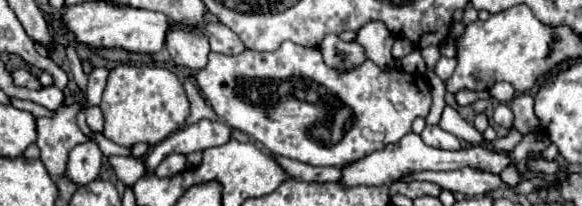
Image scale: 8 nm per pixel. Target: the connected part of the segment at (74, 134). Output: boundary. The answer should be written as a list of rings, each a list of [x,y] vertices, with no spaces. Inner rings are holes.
[[[75,102],[75,104],[61,104],[55,114],[51,118],[37,118],[35,124],[37,124],[37,146],[41,150],[41,162],[45,164],[47,172],[51,174],[53,180],[59,180],[65,172],[65,164],[67,164],[67,158],[69,158],[69,152],[81,144],[81,142],[87,142],[87,136],[77,128],[77,122],[75,122],[75,116],[77,112],[81,110],[81,104]]]

